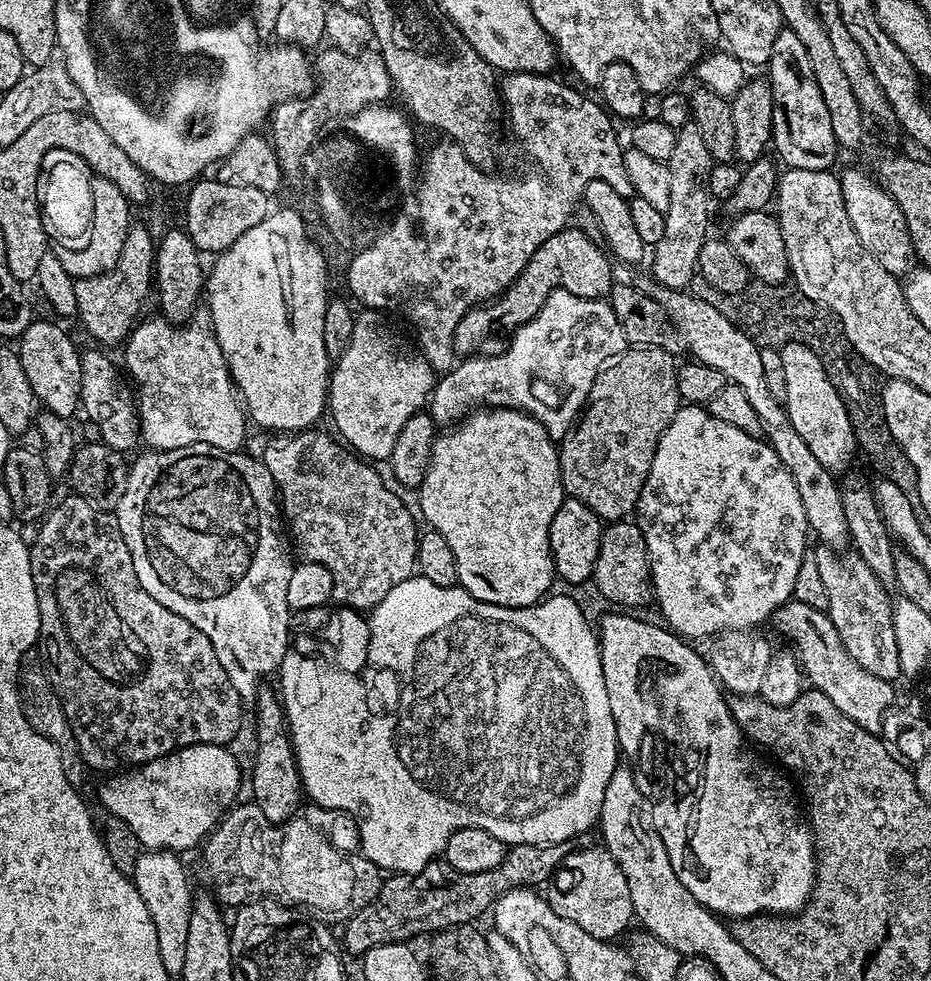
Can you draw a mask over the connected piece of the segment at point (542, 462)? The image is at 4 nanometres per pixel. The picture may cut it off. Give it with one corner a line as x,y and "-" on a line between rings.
488,408
473,411
467,418
460,420
455,427
445,432
448,432
445,436
443,433
436,437
436,444
432,447
432,461
426,470
426,478
419,486
418,495
420,495
420,512
424,515
425,525
442,534
454,552
459,587
482,602
490,602
503,608
528,608
531,604
540,603
549,595
548,587
552,584
552,576
554,577
550,526
554,522
554,514
558,514
561,504
566,499
564,487
559,480
560,453
549,429
527,412
521,412
515,408

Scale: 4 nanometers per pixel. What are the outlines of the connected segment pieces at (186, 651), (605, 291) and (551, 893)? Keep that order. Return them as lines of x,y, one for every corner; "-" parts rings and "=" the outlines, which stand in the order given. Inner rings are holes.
69,494
60,505
58,504
45,515
43,520
39,521
37,528
40,529
36,532
36,541
31,541
30,544
30,570
38,598
39,643
44,644
44,652
48,655
46,671
53,684
54,693
58,694
58,698
61,700
62,710
65,711
70,730
77,739
78,749
81,750
81,758
84,763
92,772
94,770
112,774
117,770
131,770
151,760
157,760
160,756
169,756
177,748
188,748
192,744
231,745
231,740
240,732
240,719
244,716
245,705
241,701
238,690
234,690
226,670
222,670
222,662
218,662
218,654
214,650
214,646
210,646
210,638
206,634
202,634
202,630
198,630
198,626
194,626
190,622
186,622
186,618
174,614
174,610
166,610
163,599
152,598
142,588
134,572
130,550
123,541
122,531
111,511
99,508
97,504
91,504
90,501
75,494
=
566,226
558,234
546,238
546,242
542,242
542,246
534,250
530,262
526,262
522,274
518,274
513,284
508,285
491,302
485,302
467,312
462,322
458,322
456,333
452,335
451,351
457,354
472,354
479,349
476,347
483,342
484,336
490,335
491,332
507,333
520,328
530,322
534,314
538,314
538,310
542,310
546,298
550,298
550,294
559,288
565,288
567,292
591,300
607,297
611,293
614,283
613,261
599,243
596,245
586,233
572,227
=
603,846
569,851
559,868
552,873
546,888
546,899
554,914
574,922
574,926
582,926
586,934
605,942
615,941
615,936
623,937
629,931
628,923
634,920
626,874
622,874
618,862
614,862

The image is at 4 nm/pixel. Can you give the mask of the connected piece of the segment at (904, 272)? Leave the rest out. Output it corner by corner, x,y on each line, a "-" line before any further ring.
848,168
839,173
846,214
850,214
854,234
858,234
862,246
866,246
866,250
870,250
870,254
874,254
874,258
886,266
888,273
897,278
907,277
914,267
914,253
906,218
892,195
881,188
869,173
868,176
856,168

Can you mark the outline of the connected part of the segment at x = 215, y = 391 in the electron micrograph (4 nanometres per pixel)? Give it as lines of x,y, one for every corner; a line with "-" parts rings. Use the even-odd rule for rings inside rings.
163,318
141,319
131,329
124,348
124,364
127,375
132,375
135,395
138,397
139,431
143,443
153,444
161,450
188,447
194,443
218,446
224,452
236,453
244,445
244,420
246,412
242,407
238,389
228,372
228,363
216,341
216,335
207,323
177,326

